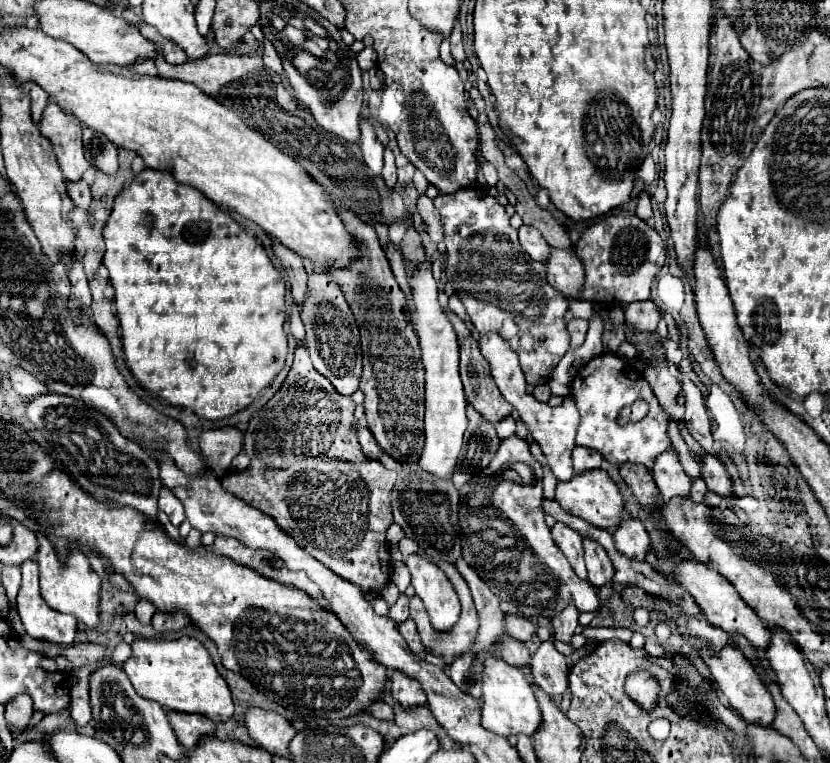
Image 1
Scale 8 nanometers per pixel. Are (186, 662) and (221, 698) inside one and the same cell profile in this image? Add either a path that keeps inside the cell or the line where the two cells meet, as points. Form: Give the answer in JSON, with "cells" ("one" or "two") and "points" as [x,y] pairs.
{"cells":"one","points":[[208,681]]}

